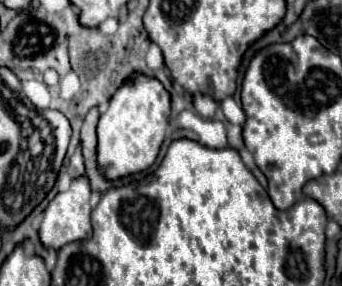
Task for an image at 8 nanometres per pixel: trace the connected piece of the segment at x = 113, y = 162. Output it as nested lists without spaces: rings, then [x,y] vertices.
[[[134,72],[132,76],[128,76],[122,82],[122,86],[116,90],[116,94],[110,98],[110,106],[100,116],[100,122],[98,122],[98,164],[104,166],[104,176],[108,180],[116,180],[134,172],[142,172],[148,166],[152,166],[160,152],[162,140],[166,136],[168,120],[170,120],[170,94],[162,86],[162,82],[158,78],[144,76],[140,72]]]

